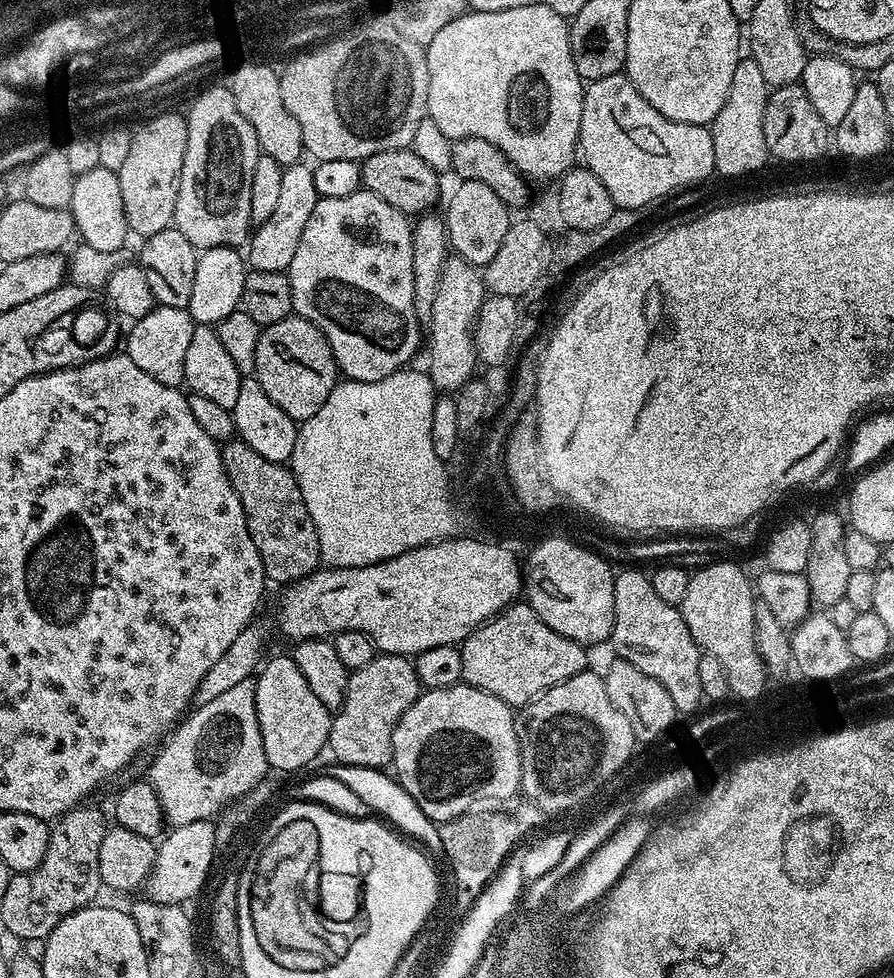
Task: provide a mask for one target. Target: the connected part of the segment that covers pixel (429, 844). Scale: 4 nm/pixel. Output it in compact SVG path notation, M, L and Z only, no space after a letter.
M339 762L330 766L332 767L327 768L326 774L336 780L340 780L340 782L352 789L370 808L371 813L382 817L385 821L390 820L388 822L397 831L400 831L413 841L419 840L416 842L422 845L429 853L434 852L436 854L440 852L442 840L439 825L425 814L414 798L410 797L409 792L401 786L400 781L393 775L389 773L387 775L387 771L383 769L350 766Z

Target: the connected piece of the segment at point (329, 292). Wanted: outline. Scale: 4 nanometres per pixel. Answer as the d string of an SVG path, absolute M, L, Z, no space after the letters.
M361 190L354 194L346 194L346 198L320 198L314 206L314 214L310 214L310 222L306 222L306 230L302 230L302 238L298 242L298 250L294 250L294 262L288 267L288 281L292 287L292 306L295 315L308 320L330 342L332 353L336 359L337 369L347 379L358 382L378 382L390 374L399 372L401 368L411 365L416 351L422 348L422 321L416 317L414 310L414 246L412 245L412 224L409 217L399 212L390 202L382 202L382 198L373 192Z

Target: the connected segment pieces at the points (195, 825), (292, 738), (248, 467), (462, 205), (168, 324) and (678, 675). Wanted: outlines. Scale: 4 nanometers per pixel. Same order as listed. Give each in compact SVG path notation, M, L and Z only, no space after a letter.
M212 820L175 825L159 841L152 873L148 875L146 881L147 899L159 904L178 905L188 902L184 900L194 899L203 890L204 883L208 880L208 871L212 868L216 847L218 847L216 826Z
M291 655L276 656L267 664L268 661L259 669L254 680L262 744L269 769L296 772L306 767L320 751L325 751L333 713L318 702L314 690L310 690L306 678L302 678L302 670L298 670Z
M233 438L223 445L224 469L234 486L234 494L238 494L238 502L242 502L242 510L246 514L246 526L250 530L250 538L254 538L254 546L258 546L258 554L264 563L264 574L269 581L279 586L296 583L321 567L320 547L318 546L318 530L314 530L314 522L310 518L310 510L306 510L306 502L302 502L302 490L298 486L296 476L288 464L270 462L258 454L258 450L250 450L246 442Z
M460 180L448 200L448 209L442 212L444 225L448 231L448 243L451 251L462 257L468 264L487 266L498 254L502 238L506 238L510 223L510 209L504 205L502 198L482 182Z
M161 304L141 320L135 321L131 327L132 329L126 332L126 355L138 365L138 370L146 370L146 374L150 374L154 382L162 382L171 388L180 388L184 384L186 350L190 347L190 334L194 334L196 329L188 309Z
M628 566L615 573L614 582L614 630L612 631L611 647L616 647L615 655L619 659L630 662L642 670L642 674L650 674L654 682L662 682L663 688L670 693L677 713L696 712L700 704L705 703L702 694L702 677L698 674L698 662L702 655L700 647L694 642L690 630L686 626L684 616L677 605L662 602L658 593L654 591L651 575L636 566Z

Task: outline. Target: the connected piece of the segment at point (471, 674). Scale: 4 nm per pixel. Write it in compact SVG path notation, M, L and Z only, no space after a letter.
M513 602L504 611L484 621L479 628L459 645L462 658L462 680L486 694L494 694L509 706L523 706L532 700L537 700L543 692L566 682L566 678L574 678L574 674L585 671L589 667L585 645L574 642L570 638L562 638L558 630L550 630L538 614L534 614L527 602Z

